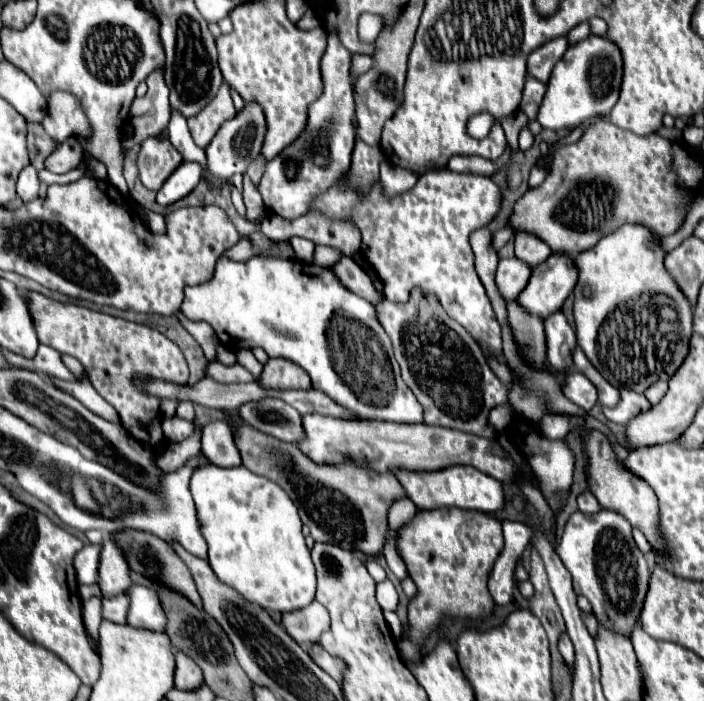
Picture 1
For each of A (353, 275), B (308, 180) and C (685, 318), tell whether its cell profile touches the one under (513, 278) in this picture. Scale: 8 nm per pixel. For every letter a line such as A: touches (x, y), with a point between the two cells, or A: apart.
A: apart
B: apart
C: apart

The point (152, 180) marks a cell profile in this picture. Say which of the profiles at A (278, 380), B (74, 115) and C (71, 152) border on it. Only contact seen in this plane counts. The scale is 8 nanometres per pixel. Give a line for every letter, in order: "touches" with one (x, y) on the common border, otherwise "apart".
A: apart
B: apart
C: apart

